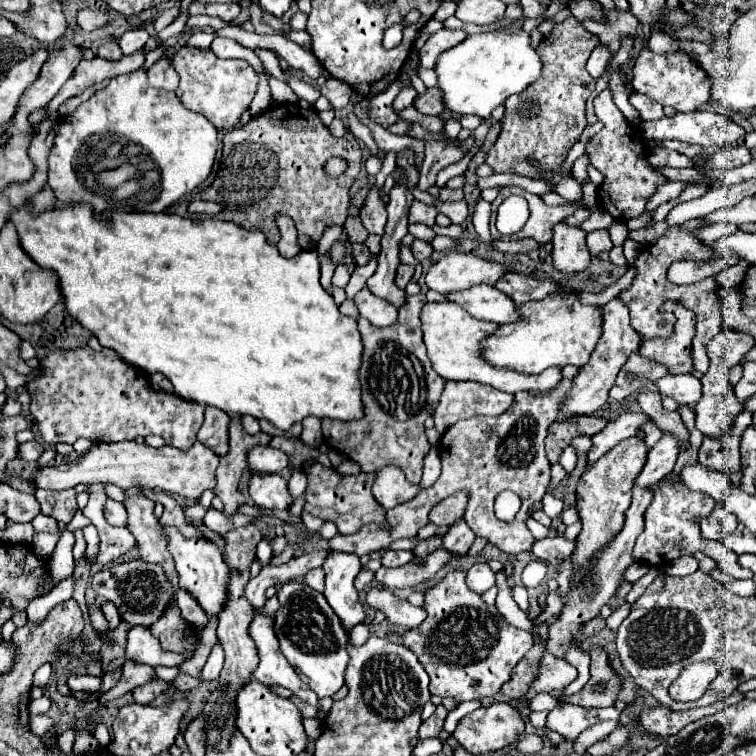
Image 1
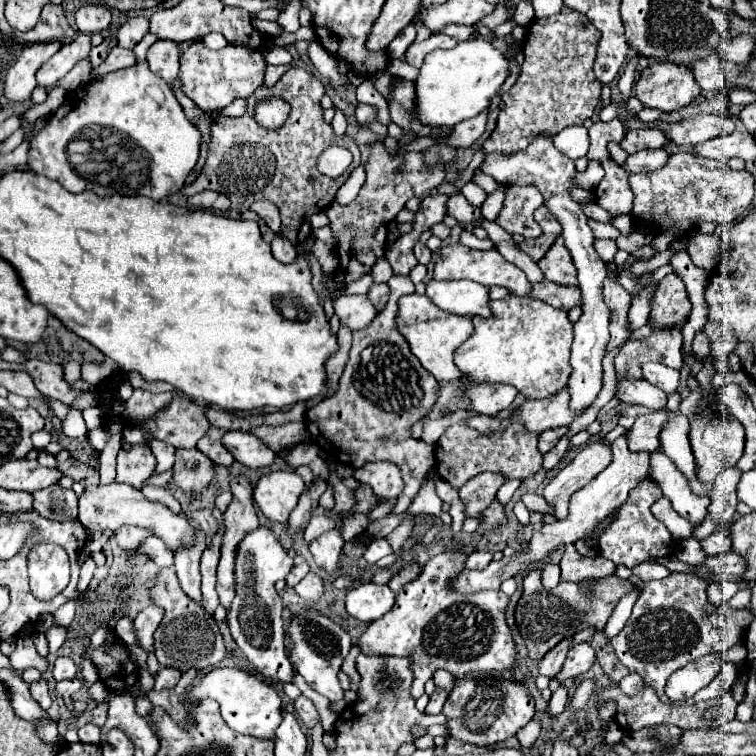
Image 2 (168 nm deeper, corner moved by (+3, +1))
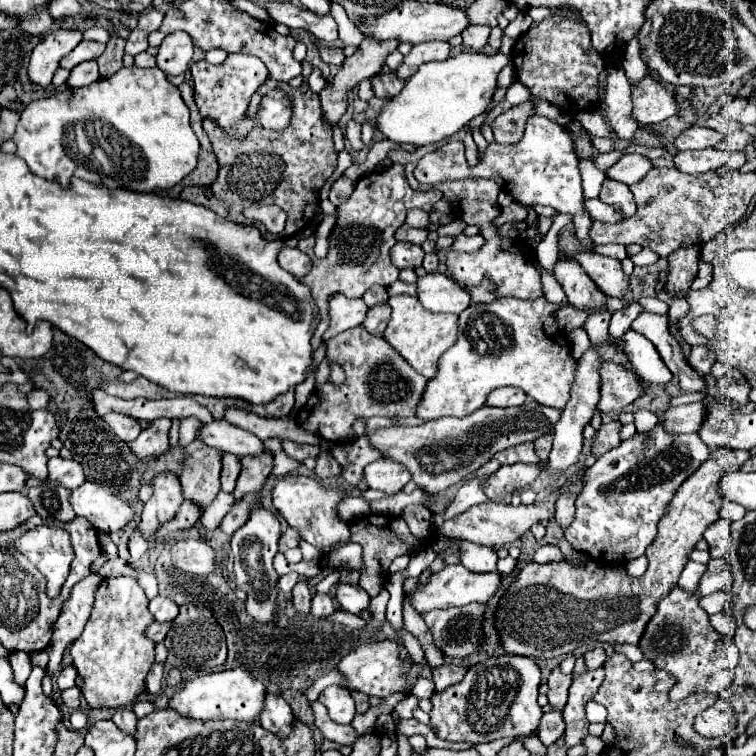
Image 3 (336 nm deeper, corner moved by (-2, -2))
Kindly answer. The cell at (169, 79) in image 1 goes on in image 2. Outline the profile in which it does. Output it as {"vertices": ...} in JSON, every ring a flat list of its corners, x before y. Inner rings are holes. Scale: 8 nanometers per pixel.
{"vertices":[[157,39,147,49,147,63,153,73,163,77,167,83,179,75,179,45,171,39]]}

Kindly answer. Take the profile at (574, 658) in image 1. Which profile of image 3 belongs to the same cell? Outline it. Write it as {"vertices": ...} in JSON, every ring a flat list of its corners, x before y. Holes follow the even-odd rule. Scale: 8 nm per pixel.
{"vertices":[[548,712,542,716,540,726,538,726,538,738,550,746,554,744,560,736,564,734,564,724,562,724,562,712]]}

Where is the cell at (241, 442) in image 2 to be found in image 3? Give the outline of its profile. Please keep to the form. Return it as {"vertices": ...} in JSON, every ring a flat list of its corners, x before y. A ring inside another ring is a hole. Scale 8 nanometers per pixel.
{"vertices":[[214,420,210,424,204,424,198,436,204,444,214,446,222,452,230,452,238,458,258,456,258,452,264,452,264,442,258,436,234,424,228,424,226,420]]}

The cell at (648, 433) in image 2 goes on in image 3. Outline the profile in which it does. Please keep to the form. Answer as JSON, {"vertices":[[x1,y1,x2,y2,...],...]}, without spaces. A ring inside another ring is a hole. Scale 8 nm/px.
{"vertices":[[694,402,694,404,686,404,686,406,678,406,678,408,668,408,662,418,660,424,662,428,666,428,666,432,670,434,688,434,688,432,696,432,702,418,704,418,704,404,702,402]]}

